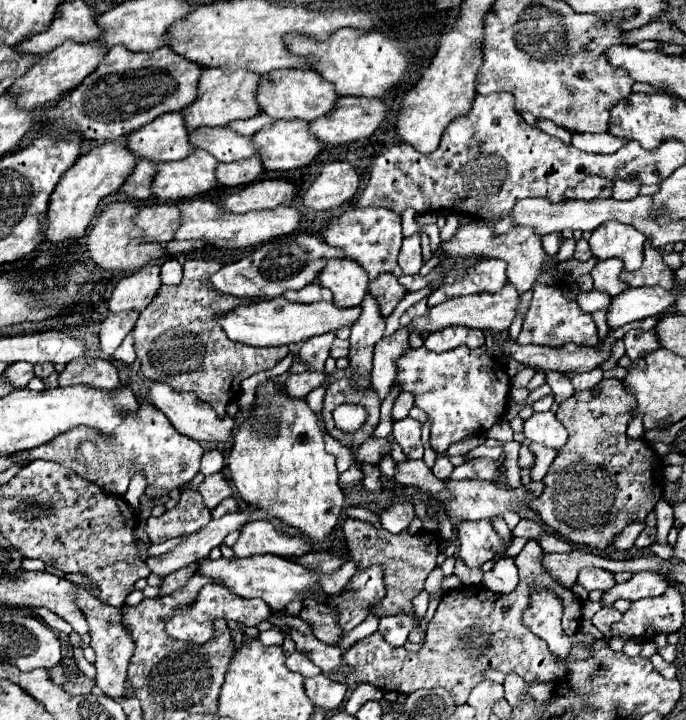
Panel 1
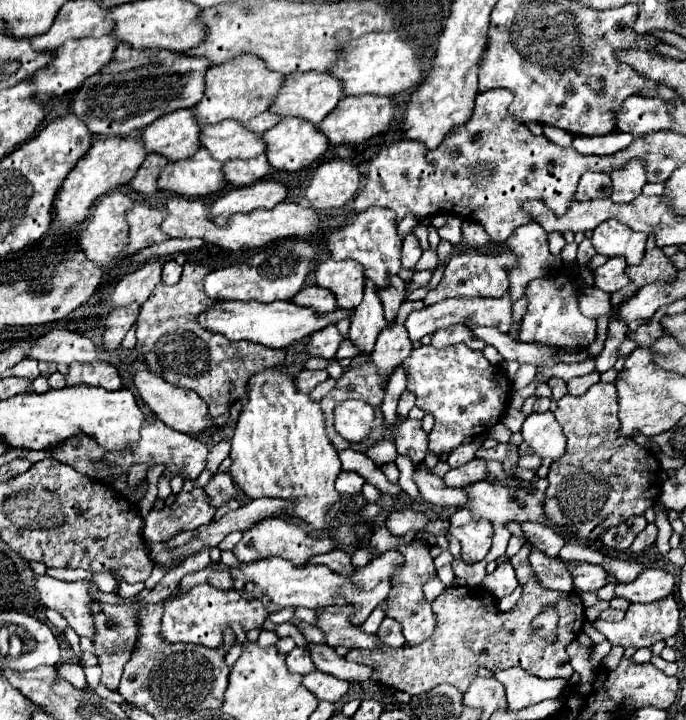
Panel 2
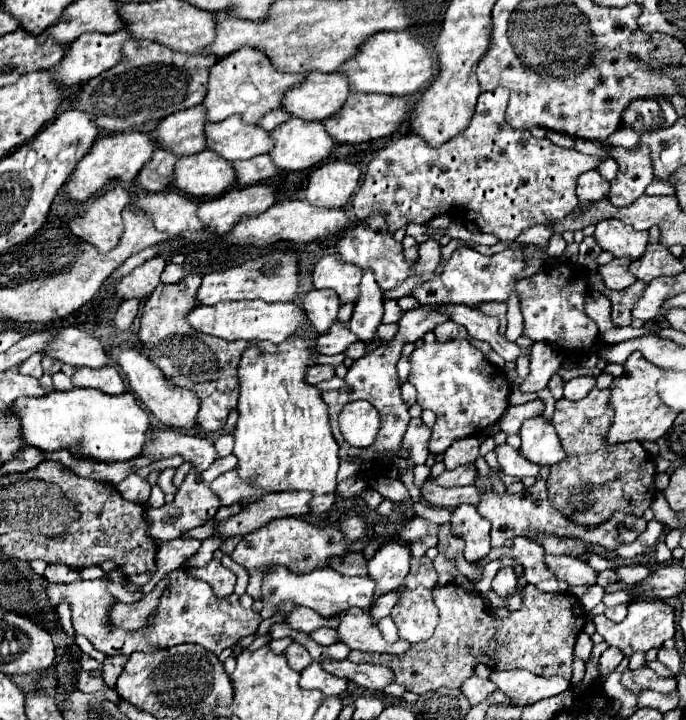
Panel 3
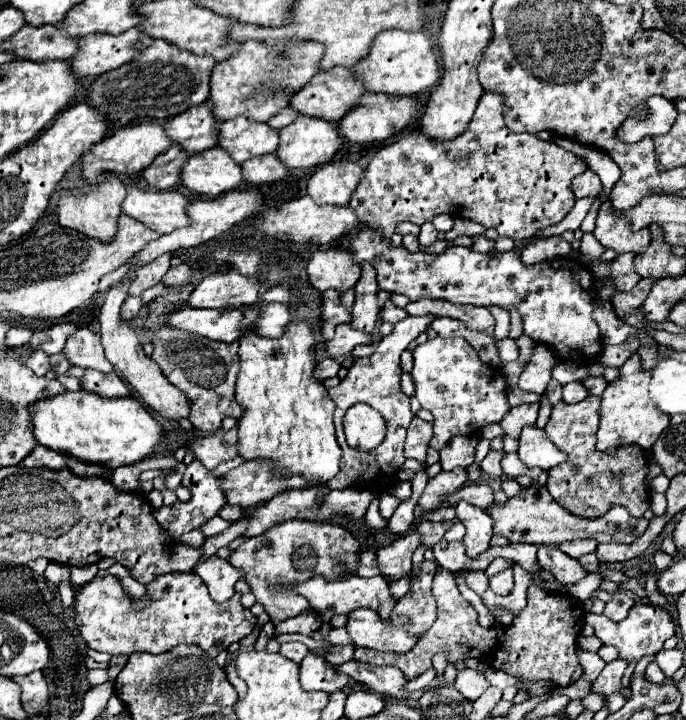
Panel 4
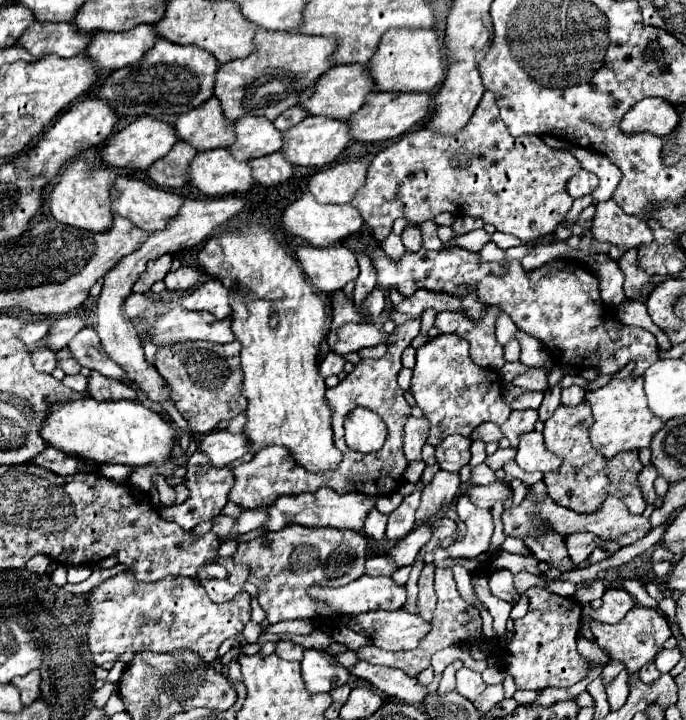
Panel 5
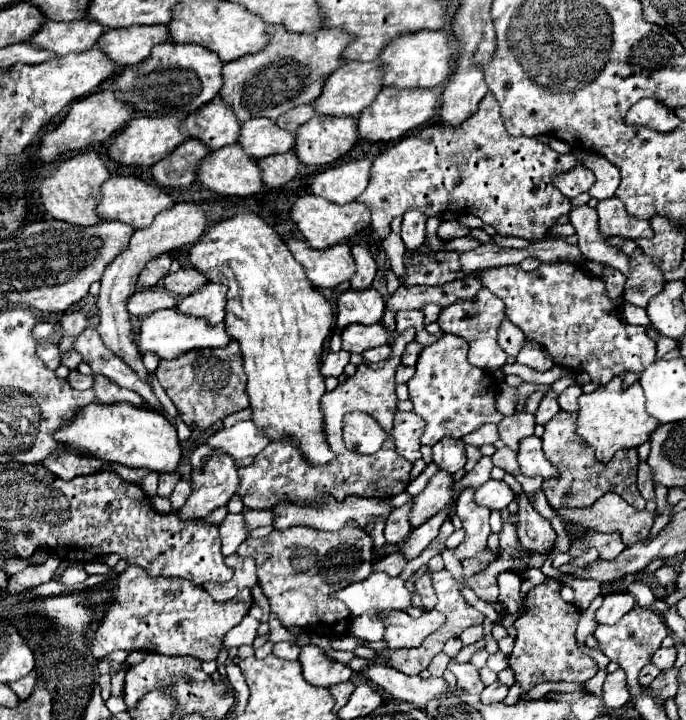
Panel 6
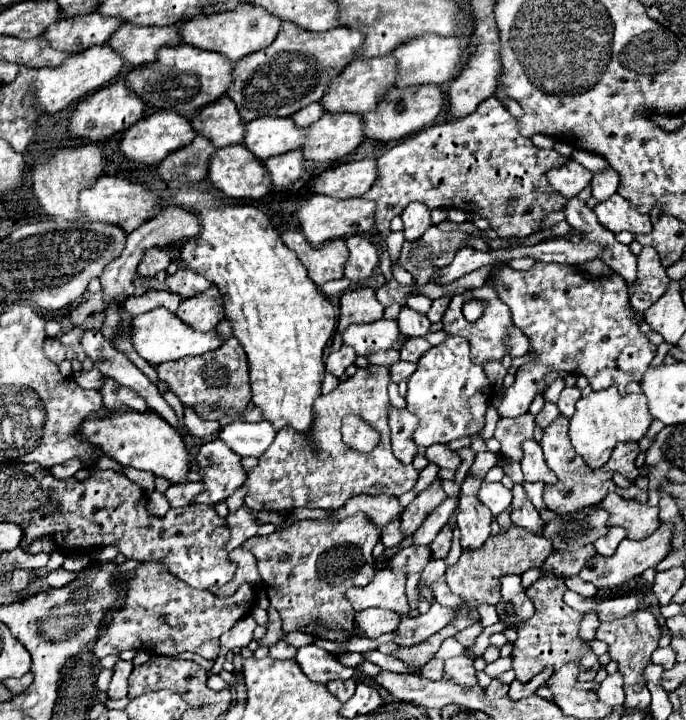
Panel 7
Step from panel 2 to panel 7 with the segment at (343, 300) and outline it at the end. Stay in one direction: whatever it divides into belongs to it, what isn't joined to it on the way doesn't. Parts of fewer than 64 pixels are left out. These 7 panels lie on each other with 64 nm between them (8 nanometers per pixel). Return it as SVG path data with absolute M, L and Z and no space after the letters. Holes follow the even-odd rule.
M282 230L280 236L284 244L298 254L298 260L308 270L308 278L318 286L322 286L328 280L344 276L342 268L348 258L348 250L342 238L328 240L316 248L298 230Z

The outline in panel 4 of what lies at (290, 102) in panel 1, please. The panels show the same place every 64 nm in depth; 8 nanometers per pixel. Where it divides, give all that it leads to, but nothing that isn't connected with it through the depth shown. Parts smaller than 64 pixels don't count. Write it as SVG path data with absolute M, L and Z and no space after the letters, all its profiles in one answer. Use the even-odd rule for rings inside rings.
M336 66L332 70L316 74L316 78L312 78L312 82L308 82L308 86L304 86L304 90L300 90L300 94L296 94L296 98L292 100L292 108L304 116L308 114L308 116L338 122L340 118L344 118L344 114L348 114L350 110L354 110L358 106L358 100L362 98L364 92L366 92L364 84L350 72L350 68Z

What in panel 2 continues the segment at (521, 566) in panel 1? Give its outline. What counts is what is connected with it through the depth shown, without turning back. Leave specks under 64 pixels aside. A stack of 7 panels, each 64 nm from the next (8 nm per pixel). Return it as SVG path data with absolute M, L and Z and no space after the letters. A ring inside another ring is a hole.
M520 550L510 562L515 569L518 583L522 584L522 596L510 612L500 612L496 606L496 598L488 594L488 590L470 586L450 586L432 602L436 614L436 630L432 638L418 646L350 650L346 658L350 662L376 666L376 670L380 670L380 684L408 692L412 696L428 692L440 684L452 684L460 692L464 692L476 678L476 670L480 666L486 666L492 672L518 666L538 678L570 680L574 670L570 666L566 646L574 642L578 634L582 634L582 628L586 624L584 604L578 592L544 590L536 582L536 578L532 578L532 568L528 566L528 550ZM546 606L556 608L558 612L558 628L554 642L548 642L544 636L532 630L532 620Z

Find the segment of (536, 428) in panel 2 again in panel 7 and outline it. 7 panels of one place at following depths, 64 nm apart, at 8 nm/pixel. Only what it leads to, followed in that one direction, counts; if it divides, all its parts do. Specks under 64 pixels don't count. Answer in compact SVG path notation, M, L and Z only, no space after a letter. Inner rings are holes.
M536 440L524 442L524 460L522 460L522 472L526 482L544 482L544 484L556 484L556 476L548 470L544 458L542 458L542 448Z

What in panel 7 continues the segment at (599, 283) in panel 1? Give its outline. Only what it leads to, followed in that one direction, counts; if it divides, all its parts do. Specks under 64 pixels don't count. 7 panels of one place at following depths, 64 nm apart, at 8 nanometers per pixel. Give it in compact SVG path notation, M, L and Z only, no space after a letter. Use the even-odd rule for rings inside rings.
M644 246L638 256L638 282L636 290L630 290L630 304L638 314L648 310L670 286L666 268L660 262L658 252L652 246Z

